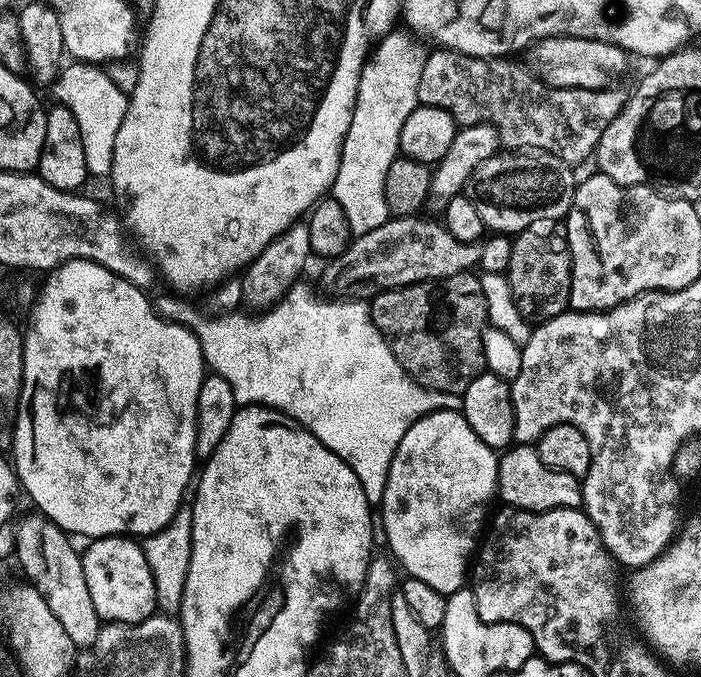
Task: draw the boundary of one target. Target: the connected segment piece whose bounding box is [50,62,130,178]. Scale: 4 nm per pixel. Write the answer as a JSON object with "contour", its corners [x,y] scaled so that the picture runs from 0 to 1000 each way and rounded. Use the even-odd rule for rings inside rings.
{"contour":[[[103,92],[87,99],[86,114],[73,124],[71,136],[80,146],[76,149],[97,160],[106,171],[106,180],[111,183],[111,198],[117,204],[117,227],[123,227],[127,261],[153,261],[160,251],[163,204],[168,186],[174,186],[180,174],[185,142],[163,124],[147,99],[118,92]]]}

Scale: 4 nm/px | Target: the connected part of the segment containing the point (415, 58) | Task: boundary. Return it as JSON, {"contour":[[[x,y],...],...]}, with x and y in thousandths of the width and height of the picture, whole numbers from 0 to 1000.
{"contour":[[[555,47],[539,61],[519,92],[499,186],[488,210],[482,257],[471,279],[472,294],[488,304],[488,316],[494,316],[494,328],[499,328],[504,350],[539,340],[545,328],[556,323],[551,304],[551,251],[556,251],[556,239],[572,229],[573,186],[599,154],[596,115],[602,115],[608,77],[593,71],[595,61],[576,47]]]}

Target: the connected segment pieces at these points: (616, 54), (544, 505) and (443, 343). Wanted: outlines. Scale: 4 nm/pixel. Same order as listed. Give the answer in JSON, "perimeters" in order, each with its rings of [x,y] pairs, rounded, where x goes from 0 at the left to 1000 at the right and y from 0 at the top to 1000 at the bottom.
{"perimeters":[[[[786,53],[770,59],[752,72],[752,83],[752,99],[773,123],[787,130],[829,130],[849,136],[872,131],[877,118],[887,117],[899,89],[897,78],[882,65],[817,53]]],[[[736,656],[712,675],[708,687],[708,724],[712,737],[719,737],[718,743],[723,749],[743,750],[752,756],[827,750],[832,746],[829,710],[806,697],[780,691],[773,677],[767,677],[763,660],[756,656]]],[[[660,402],[635,414],[609,414],[601,419],[558,425],[555,431],[542,431],[529,439],[528,456],[534,482],[548,495],[562,529],[568,529],[576,551],[599,572],[656,585],[665,570],[670,570],[670,564],[692,548],[688,493],[698,474],[683,406]]]]}

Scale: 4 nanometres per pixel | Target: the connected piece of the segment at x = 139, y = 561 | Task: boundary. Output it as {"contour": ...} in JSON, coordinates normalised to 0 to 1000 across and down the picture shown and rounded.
{"contour":[[[146,792],[127,804],[117,815],[123,864],[144,917],[195,922],[214,913],[224,903],[223,879],[204,808],[181,792]]]}

